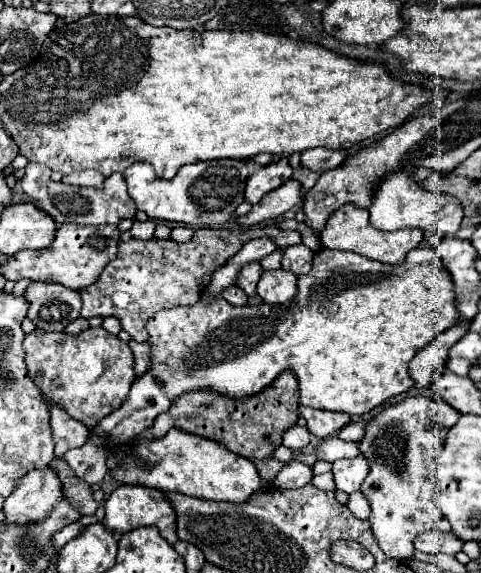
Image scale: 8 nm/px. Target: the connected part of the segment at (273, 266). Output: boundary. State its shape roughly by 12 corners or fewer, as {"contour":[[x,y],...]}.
{"contour":[[276,249],[262,259],[262,269],[280,269],[282,249]]}

